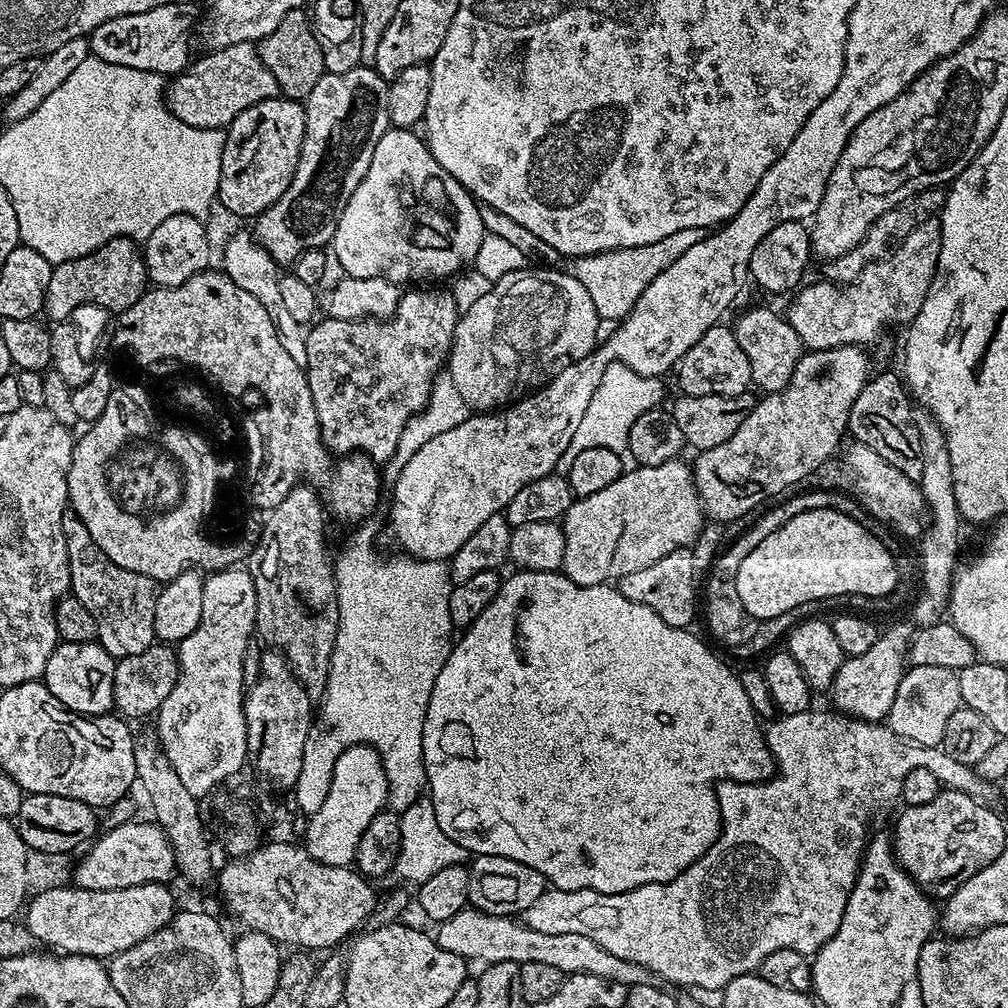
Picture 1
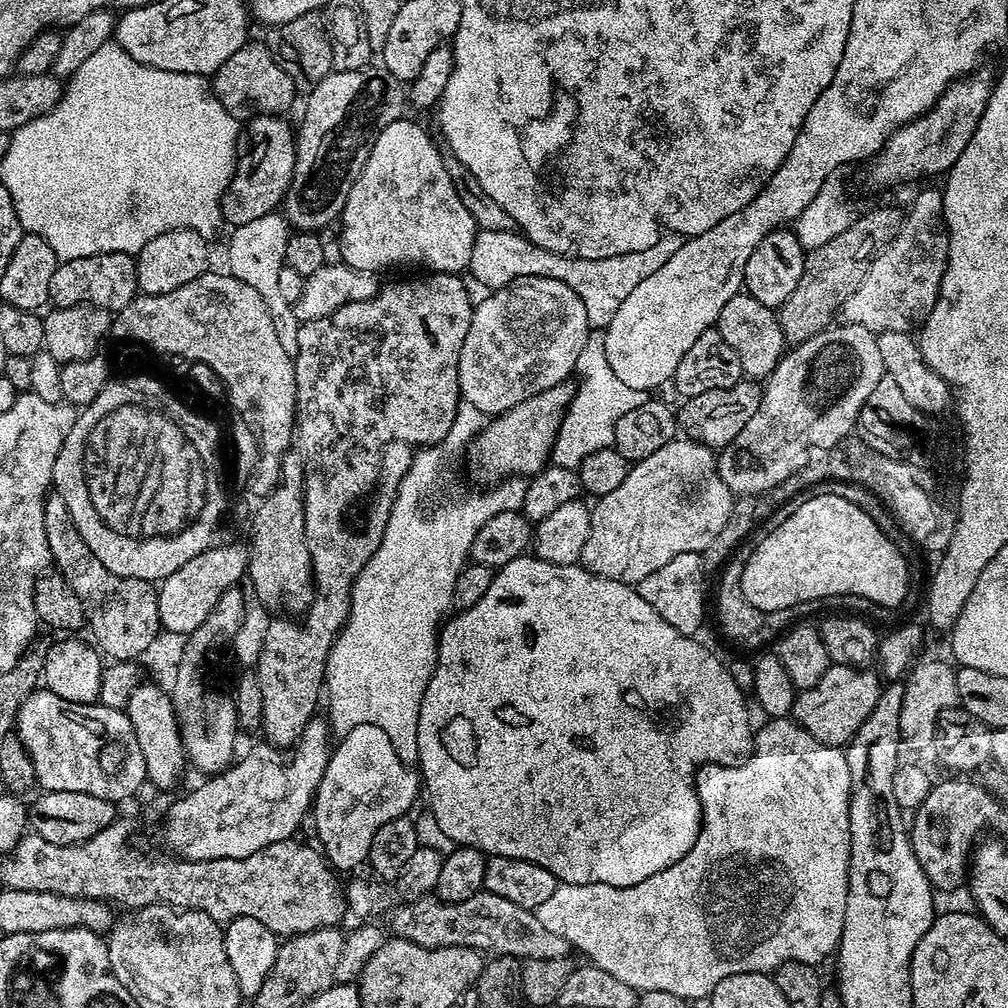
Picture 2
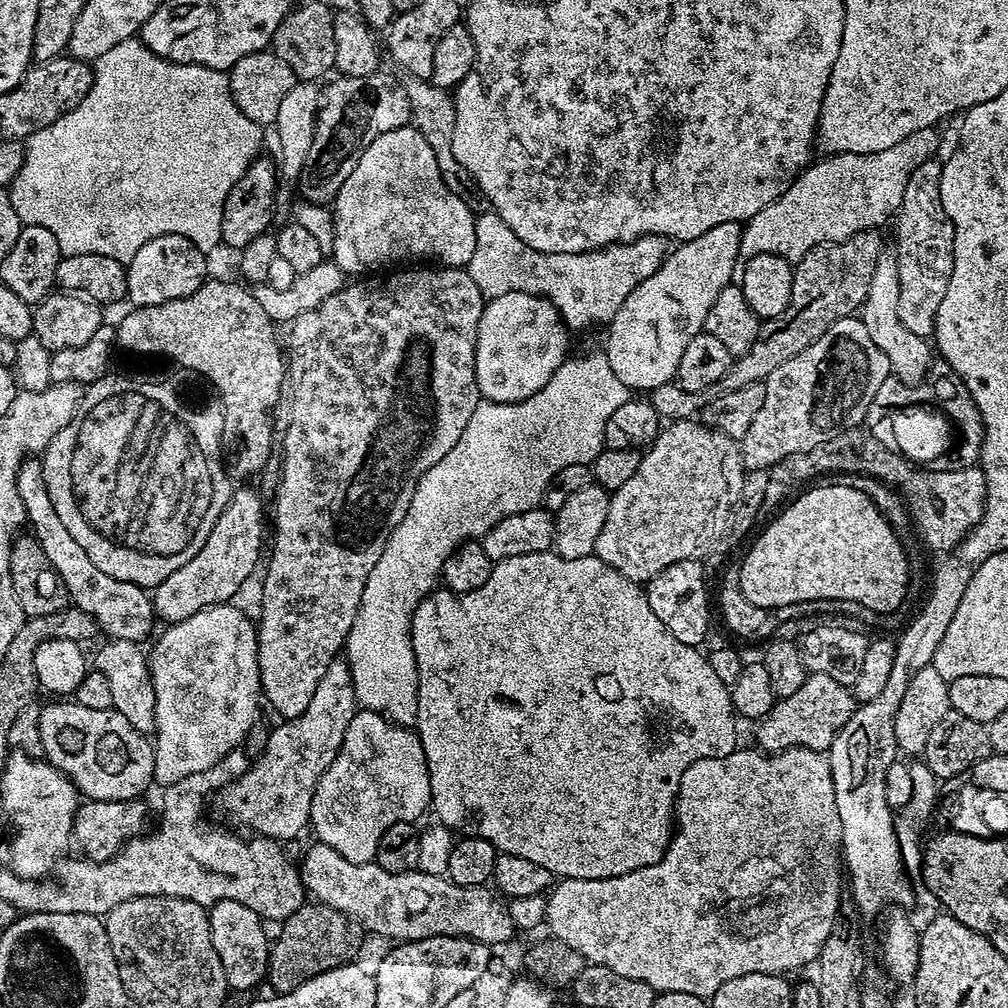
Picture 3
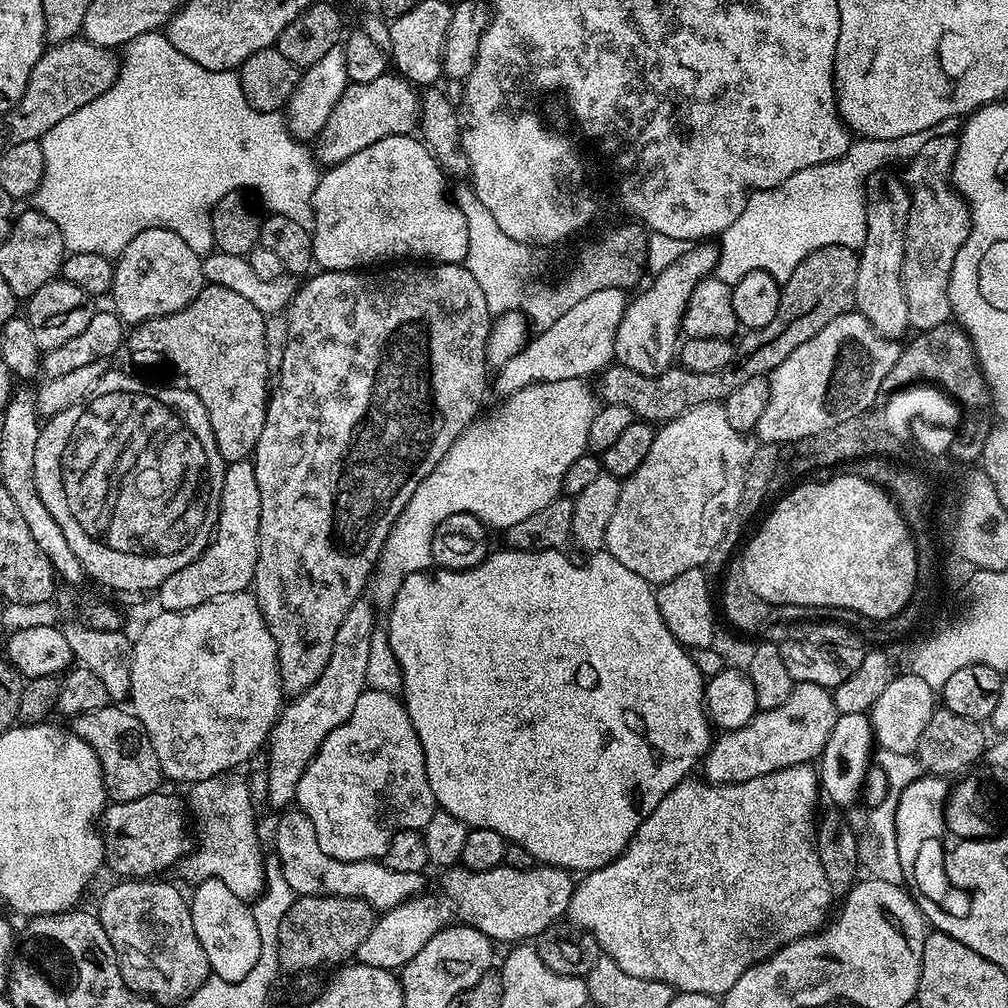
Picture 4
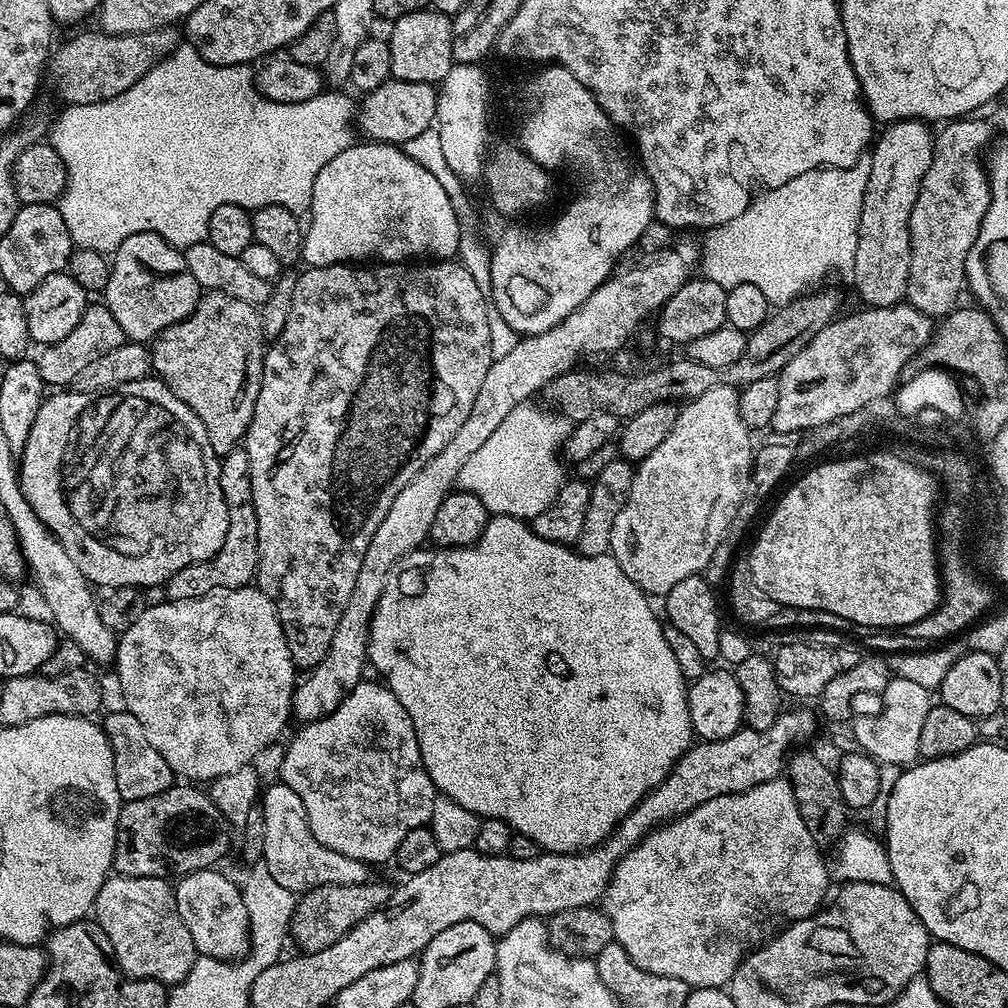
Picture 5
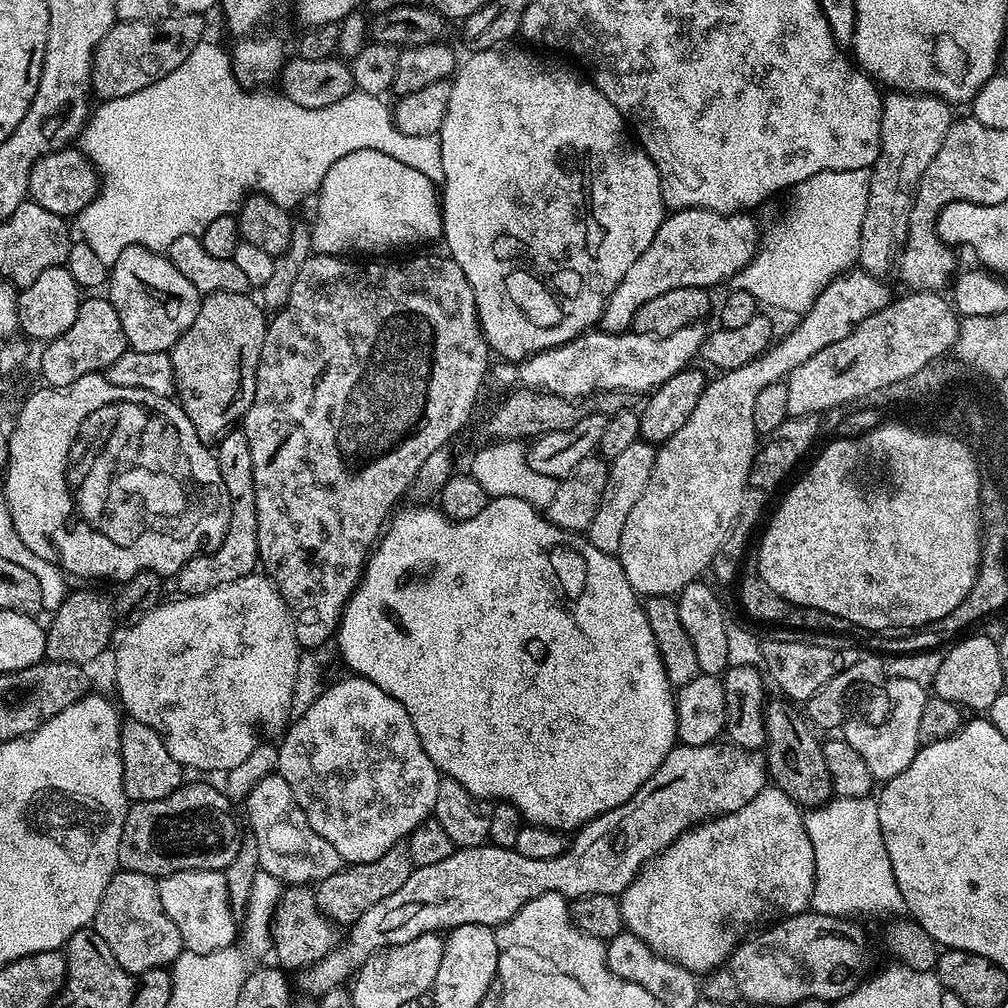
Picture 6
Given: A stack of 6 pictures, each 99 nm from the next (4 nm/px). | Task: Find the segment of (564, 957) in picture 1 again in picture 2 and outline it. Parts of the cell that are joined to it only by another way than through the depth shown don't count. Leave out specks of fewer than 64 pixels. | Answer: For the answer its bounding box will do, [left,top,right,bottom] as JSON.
[392,890,570,960]

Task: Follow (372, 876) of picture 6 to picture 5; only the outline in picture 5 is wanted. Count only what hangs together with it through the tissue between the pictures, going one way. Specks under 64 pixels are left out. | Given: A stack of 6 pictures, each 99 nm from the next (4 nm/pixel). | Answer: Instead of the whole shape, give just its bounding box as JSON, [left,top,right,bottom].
[291,882,390,953]

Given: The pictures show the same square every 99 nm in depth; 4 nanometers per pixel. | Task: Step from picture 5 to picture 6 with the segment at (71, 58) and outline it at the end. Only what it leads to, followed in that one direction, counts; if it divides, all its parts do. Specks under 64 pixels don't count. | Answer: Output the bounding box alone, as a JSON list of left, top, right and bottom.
[92,12,205,101]

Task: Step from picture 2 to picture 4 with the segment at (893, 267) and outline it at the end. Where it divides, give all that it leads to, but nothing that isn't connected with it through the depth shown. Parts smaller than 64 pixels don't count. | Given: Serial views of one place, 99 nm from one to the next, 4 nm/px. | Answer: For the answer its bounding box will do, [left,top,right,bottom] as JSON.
[902,136,972,332]

